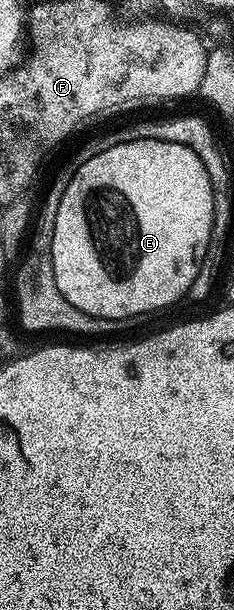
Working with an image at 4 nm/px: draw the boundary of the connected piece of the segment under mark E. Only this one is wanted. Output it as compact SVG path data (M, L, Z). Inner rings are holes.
M131 139L125 143L116 143L110 149L102 149L102 153L97 155L88 155L85 160L76 172L71 172L66 193L62 193L62 201L58 205L58 217L54 221L52 264L54 281L58 281L62 295L80 311L105 321L128 319L131 315L144 315L147 311L160 311L178 302L183 295L187 296L192 290L194 277L198 277L204 263L214 225L214 191L198 153L182 143L171 143L166 139Z

